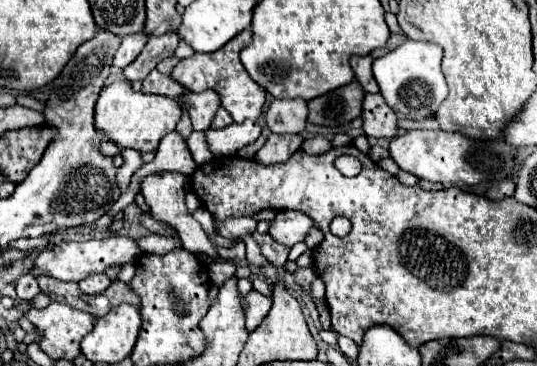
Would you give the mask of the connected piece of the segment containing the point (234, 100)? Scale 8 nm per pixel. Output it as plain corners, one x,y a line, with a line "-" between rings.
245,29
239,35
235,35
225,47
213,53
195,53
187,59
181,59
171,77
179,81
185,89
193,93
201,93
205,89
213,89
221,97
221,105
231,113
235,123
243,123
245,119
257,119
261,115
261,109
265,105
265,89
261,89
245,71
243,63
239,61
239,51
251,43
251,31

